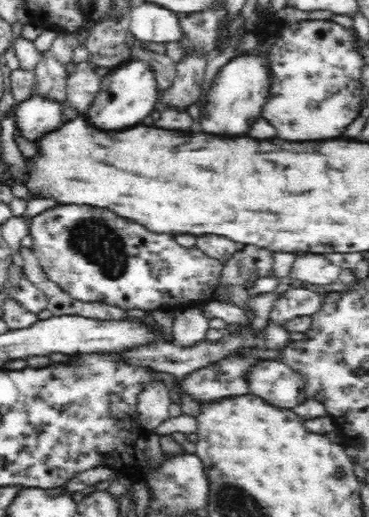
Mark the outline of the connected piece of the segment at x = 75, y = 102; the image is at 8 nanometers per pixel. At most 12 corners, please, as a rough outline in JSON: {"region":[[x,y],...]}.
{"region":[[88,61],[66,78],[66,101],[88,112],[102,78]]}

